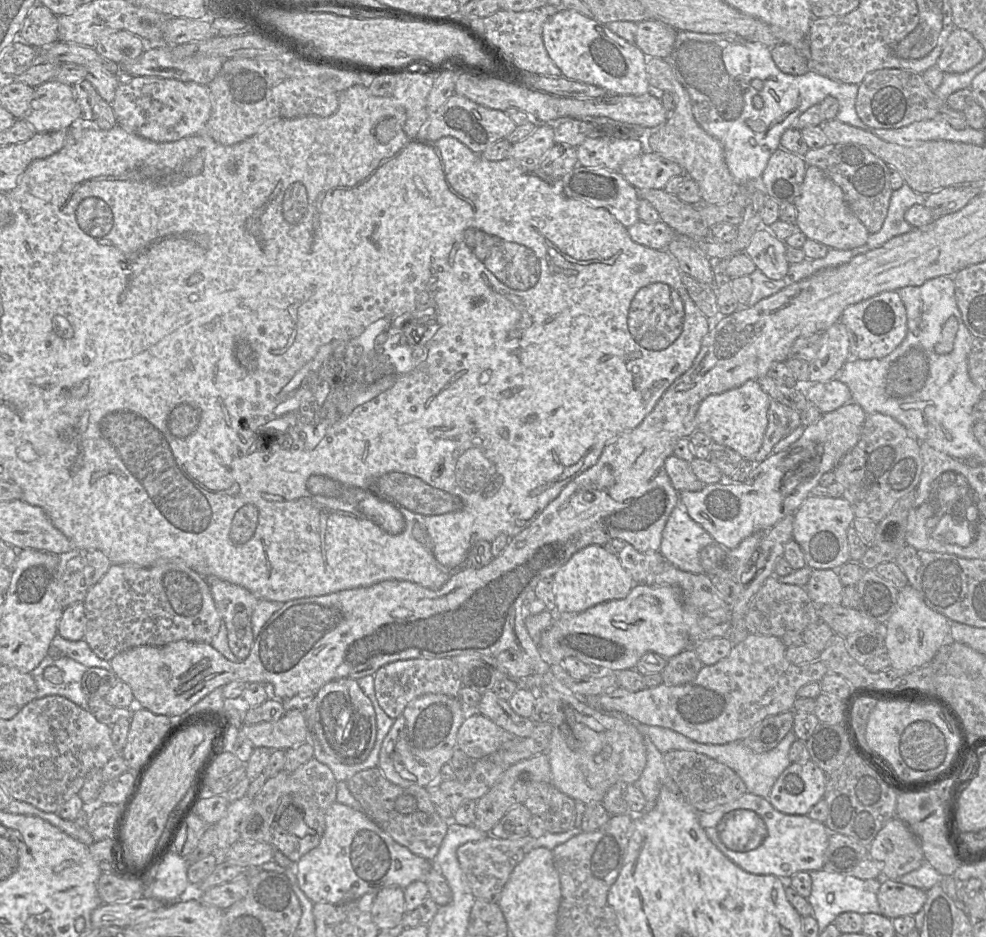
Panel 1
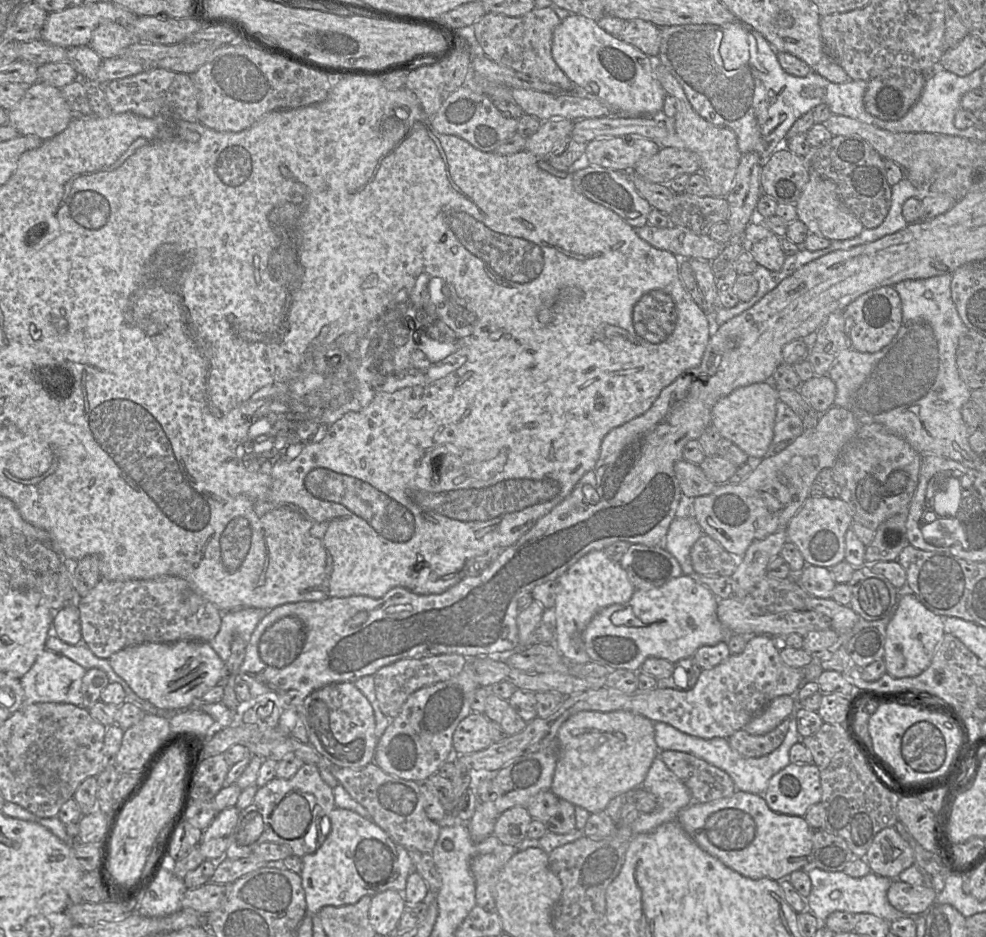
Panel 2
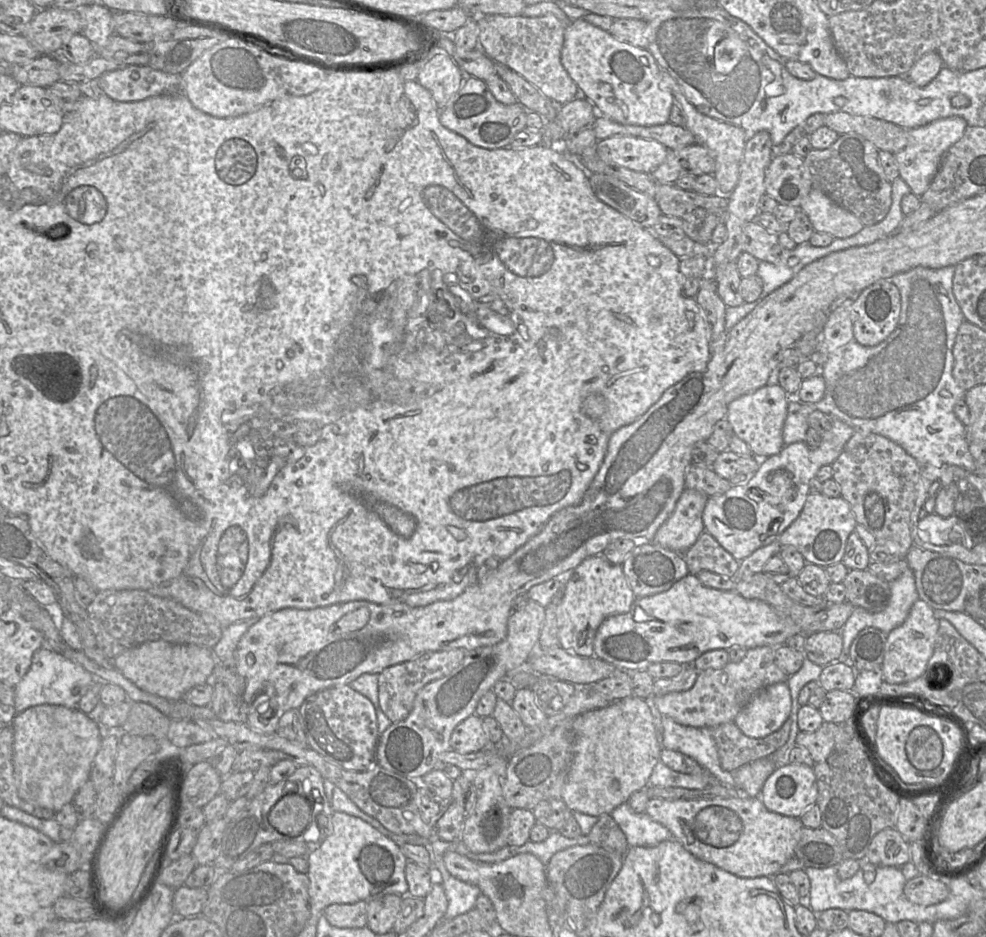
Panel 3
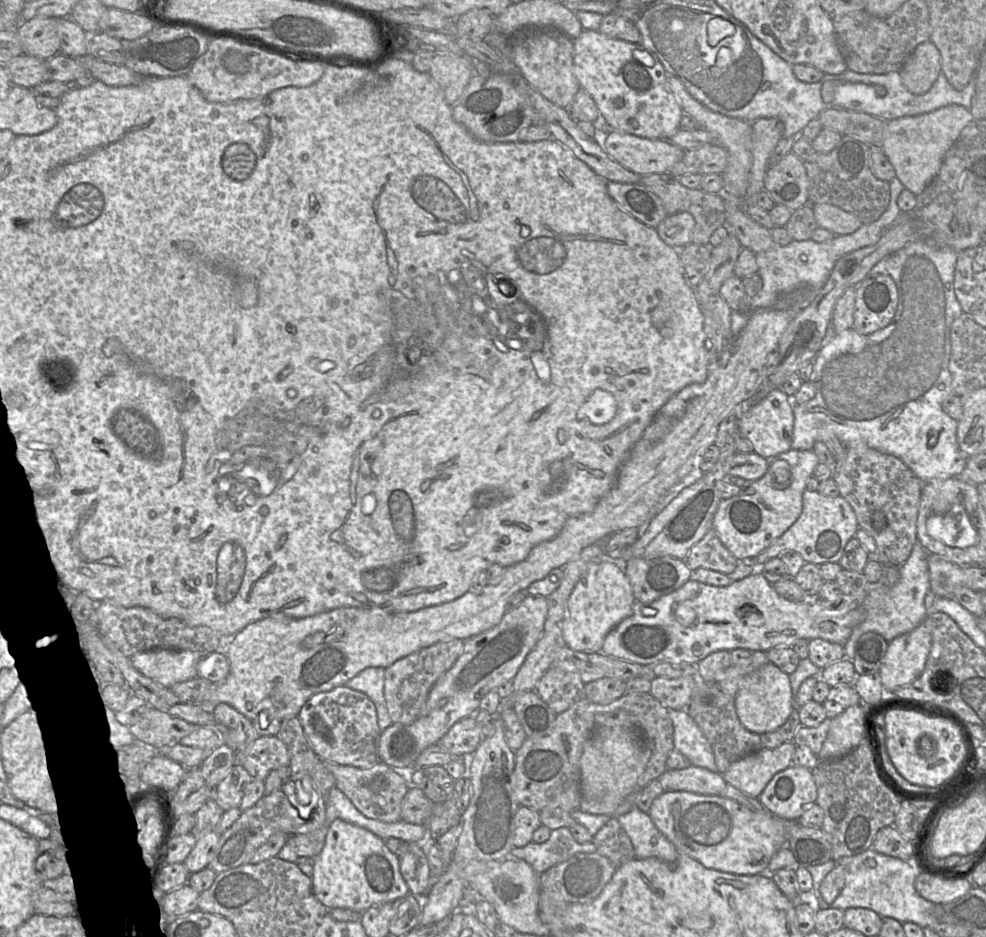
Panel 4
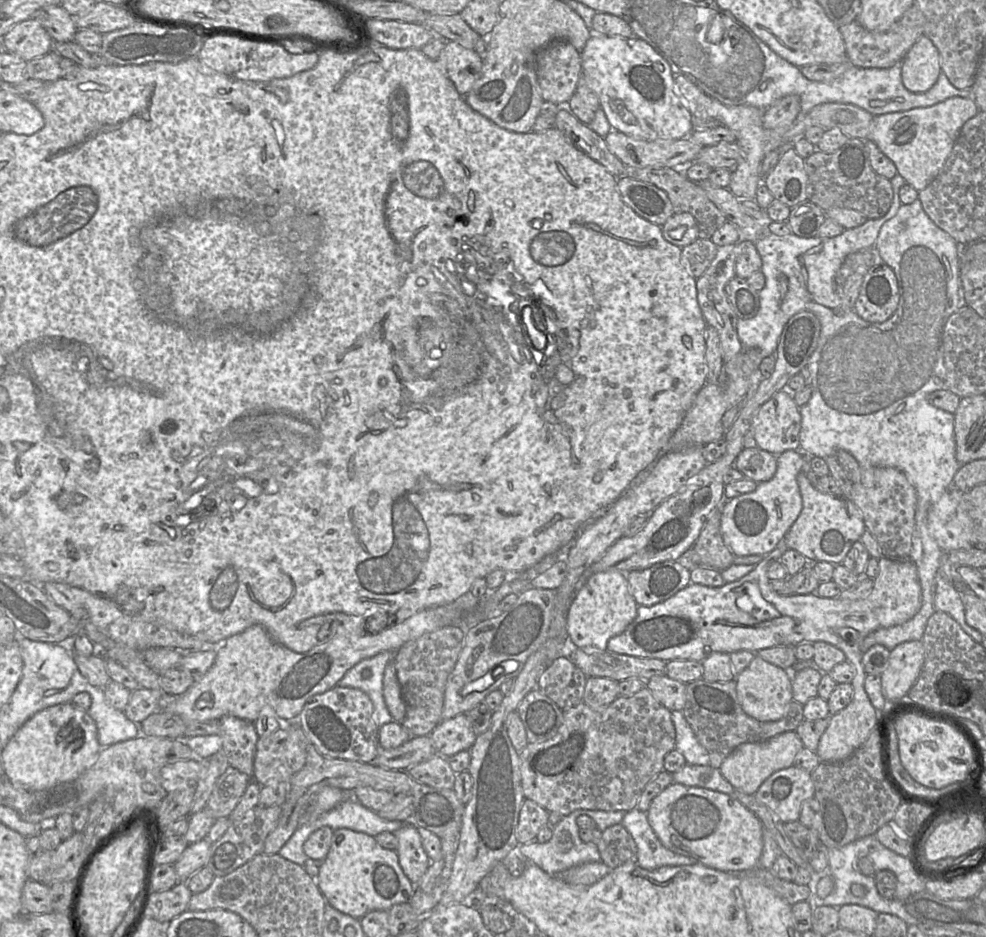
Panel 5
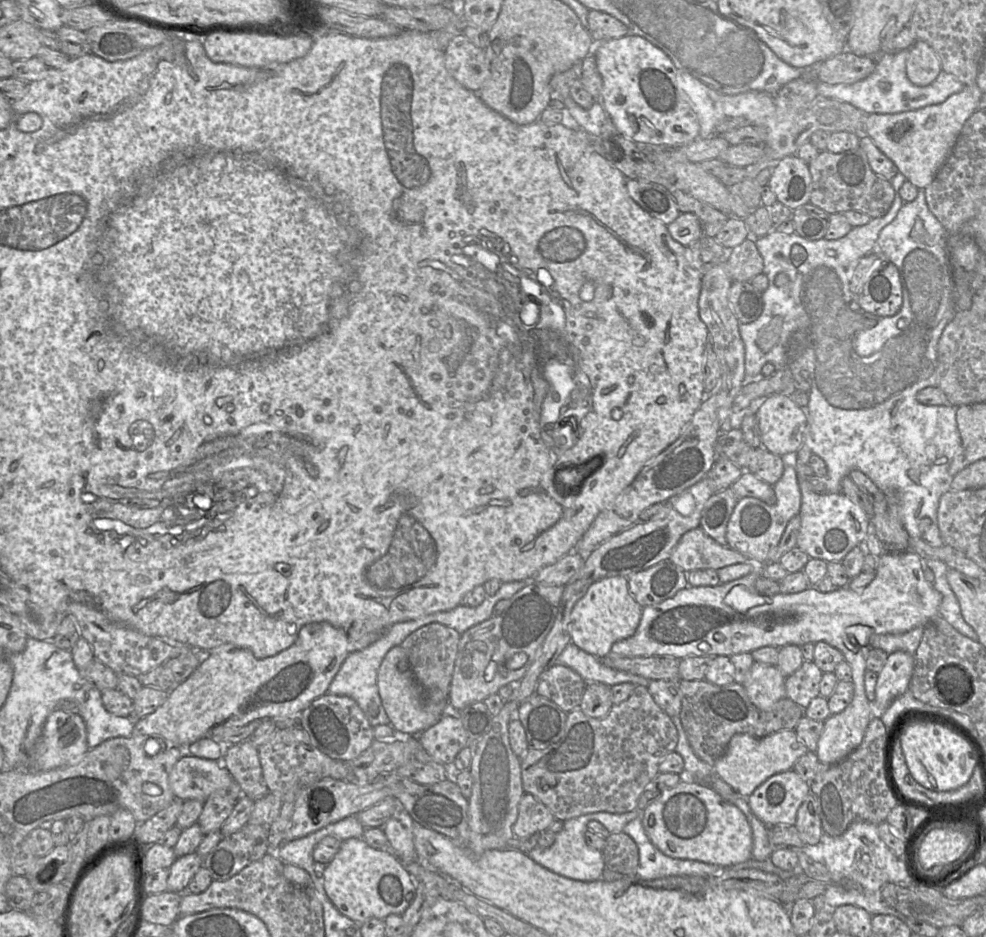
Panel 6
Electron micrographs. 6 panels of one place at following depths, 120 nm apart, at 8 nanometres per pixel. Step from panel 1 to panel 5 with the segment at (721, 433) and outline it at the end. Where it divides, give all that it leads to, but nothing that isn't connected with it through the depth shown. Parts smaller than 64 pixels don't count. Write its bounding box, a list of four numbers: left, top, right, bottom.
[751,389,801,456]

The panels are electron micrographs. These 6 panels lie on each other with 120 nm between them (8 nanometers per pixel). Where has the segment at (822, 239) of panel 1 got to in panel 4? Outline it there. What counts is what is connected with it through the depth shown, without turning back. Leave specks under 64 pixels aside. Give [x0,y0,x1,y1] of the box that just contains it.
[812,203,862,235]

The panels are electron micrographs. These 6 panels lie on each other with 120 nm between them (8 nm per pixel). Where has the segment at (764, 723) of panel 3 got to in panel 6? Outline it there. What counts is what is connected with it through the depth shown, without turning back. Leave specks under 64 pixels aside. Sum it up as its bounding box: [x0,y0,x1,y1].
[742,661,786,711]

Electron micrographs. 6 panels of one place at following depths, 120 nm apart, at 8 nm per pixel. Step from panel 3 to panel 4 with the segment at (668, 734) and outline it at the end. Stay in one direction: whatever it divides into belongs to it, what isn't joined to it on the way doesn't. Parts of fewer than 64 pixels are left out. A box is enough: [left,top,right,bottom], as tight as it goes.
[669,709,718,772]

